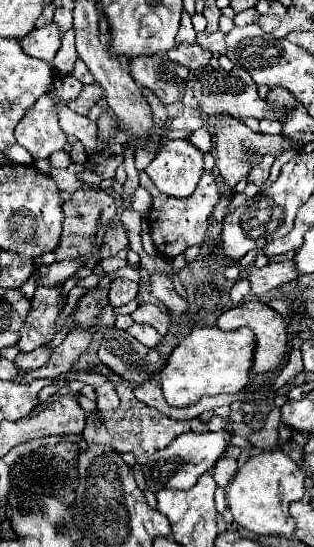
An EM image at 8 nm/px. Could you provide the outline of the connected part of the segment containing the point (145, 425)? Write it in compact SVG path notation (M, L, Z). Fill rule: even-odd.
M115 382L115 392L121 400L115 410L93 410L91 414L87 414L87 426L83 430L83 438L87 440L87 444L109 444L117 452L133 452L137 464L143 466L155 450L169 446L179 434L207 430L207 426L199 418L171 420L169 416L157 412L155 408L139 402L133 394L133 388L123 382Z

